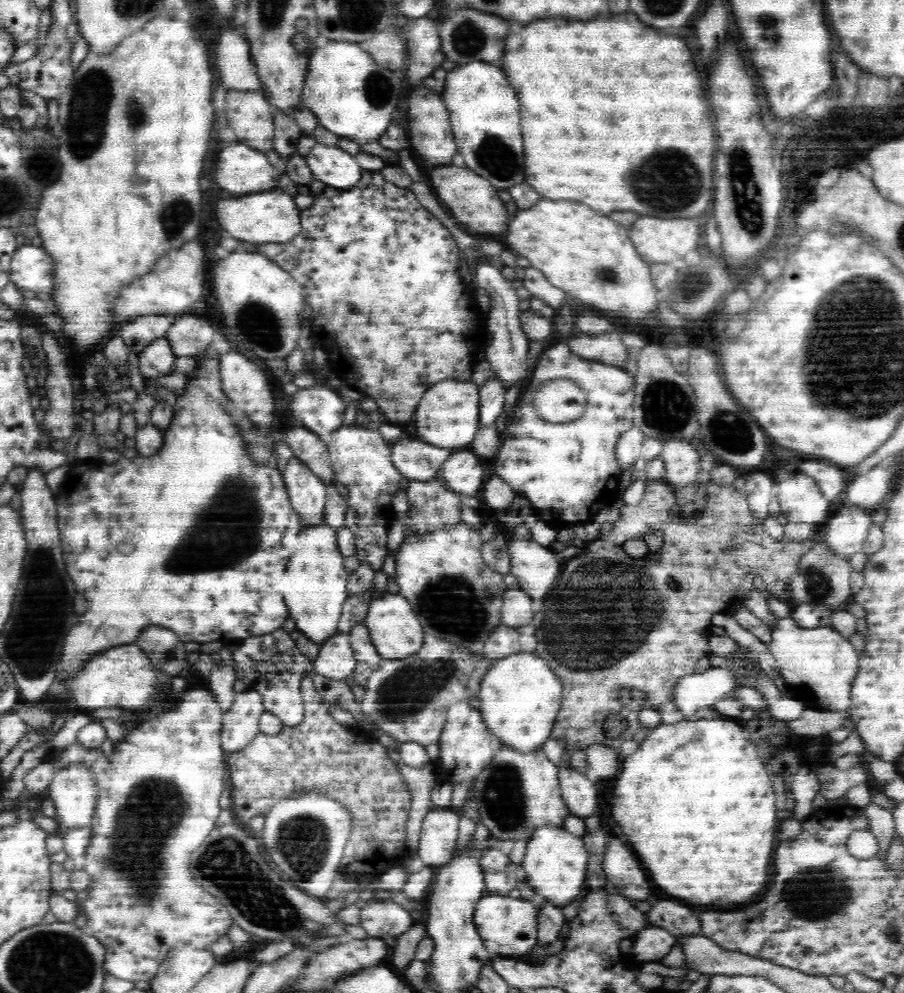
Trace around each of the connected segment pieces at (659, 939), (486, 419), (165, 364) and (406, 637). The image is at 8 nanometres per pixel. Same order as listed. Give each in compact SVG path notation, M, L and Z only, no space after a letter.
M649 926L635 936L631 956L637 962L658 961L676 942L677 937L665 928Z
M492 375L480 386L480 427L490 427L500 418L504 411L504 394L506 387L496 375Z
M166 338L152 341L142 352L137 353L139 370L144 377L156 379L169 375L174 368L177 356Z
M386 594L375 598L369 606L364 623L367 625L373 645L383 660L399 660L419 652L425 637L424 625L412 610L410 601L398 594Z

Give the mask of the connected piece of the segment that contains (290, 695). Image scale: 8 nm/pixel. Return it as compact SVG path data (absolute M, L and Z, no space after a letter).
M278 629L270 634L263 634L256 637L245 639L241 646L237 646L233 652L233 662L235 672L237 672L238 682L246 684L246 690L255 690L262 695L264 701L264 708L275 714L283 723L284 726L296 726L304 720L305 708L303 707L303 700L300 690L301 678L306 673L314 672L313 662L298 650L294 639L290 633L284 629Z

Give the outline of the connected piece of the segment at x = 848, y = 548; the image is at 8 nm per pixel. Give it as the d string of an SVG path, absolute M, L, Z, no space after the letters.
M844 508L821 526L822 542L826 547L844 559L850 559L854 554L862 553L868 538L868 530L874 523L870 514L862 508Z

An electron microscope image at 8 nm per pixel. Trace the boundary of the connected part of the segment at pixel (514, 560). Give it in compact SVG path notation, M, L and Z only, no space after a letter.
M516 535L510 538L510 542L508 542L508 553L511 559L509 573L516 578L518 582L516 586L526 592L532 599L544 599L544 596L552 591L560 577L560 566L564 563L564 559L551 548L541 546L528 538L520 538Z

